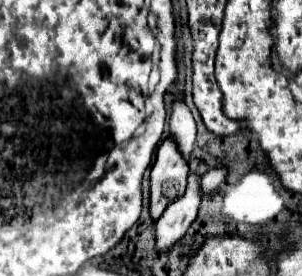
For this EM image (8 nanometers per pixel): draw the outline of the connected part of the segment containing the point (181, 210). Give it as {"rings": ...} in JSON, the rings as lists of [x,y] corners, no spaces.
{"rings":[[[189,171],[185,195],[175,199],[171,205],[167,205],[163,215],[157,219],[155,233],[157,233],[159,249],[167,249],[173,243],[177,243],[187,233],[189,225],[195,221],[197,211],[199,211],[199,203],[203,197],[201,177],[203,175],[197,171]]]}

